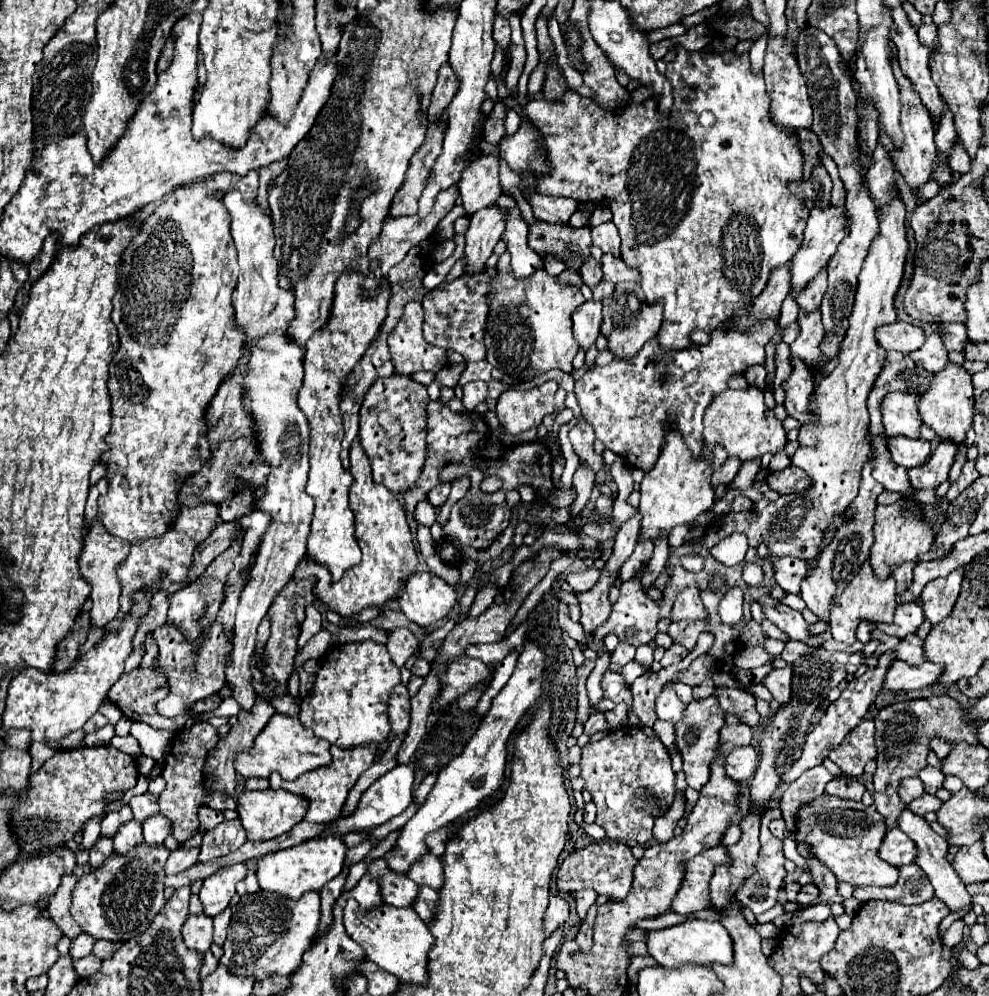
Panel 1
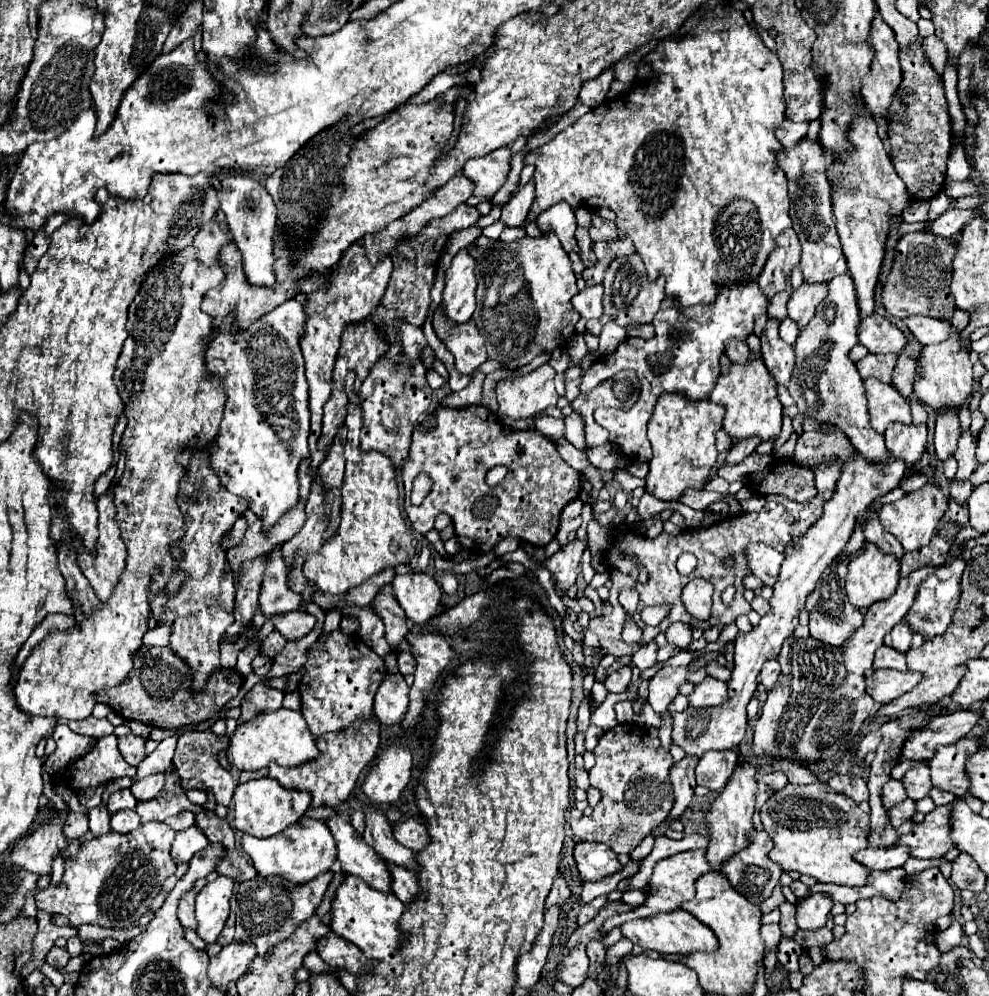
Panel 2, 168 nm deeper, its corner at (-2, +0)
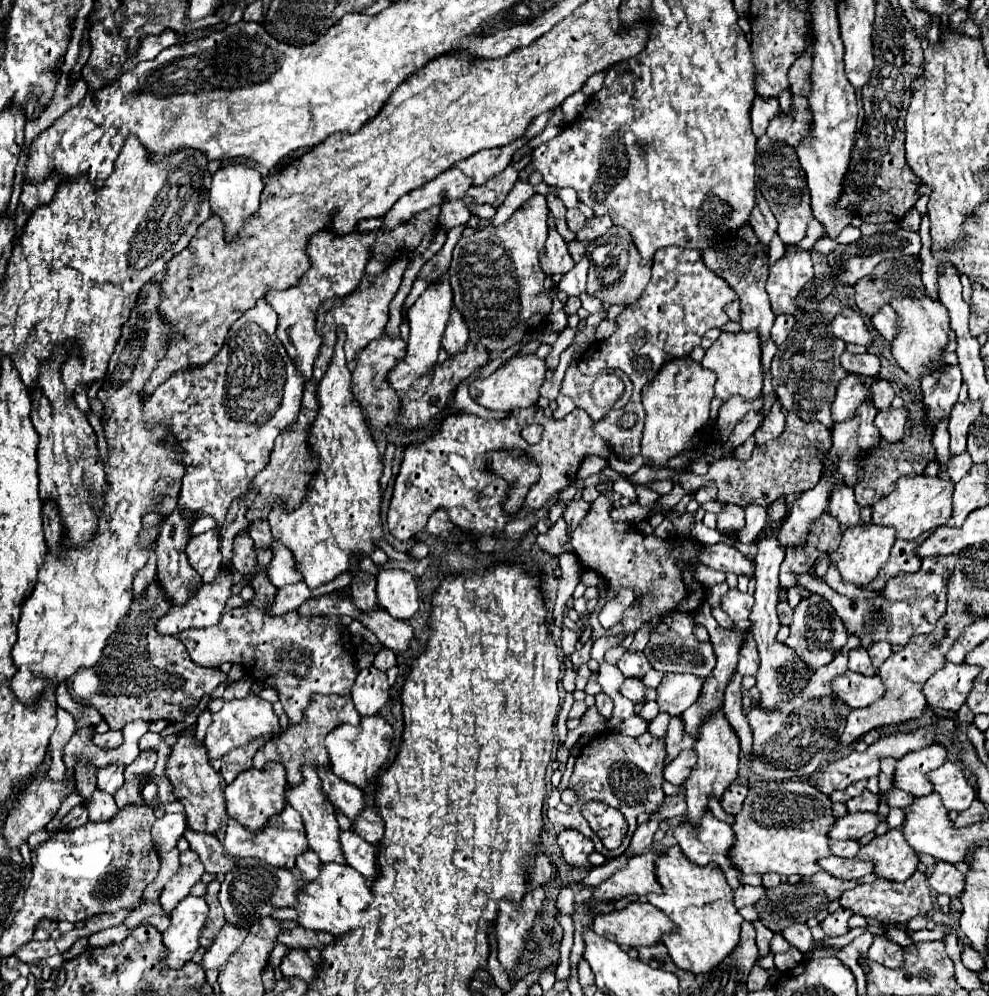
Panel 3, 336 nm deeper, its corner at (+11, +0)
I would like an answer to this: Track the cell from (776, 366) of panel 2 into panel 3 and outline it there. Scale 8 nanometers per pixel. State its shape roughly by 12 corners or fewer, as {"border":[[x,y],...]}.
{"border":[[745,224],[705,248],[705,266],[737,292],[739,324],[769,338],[769,256]]}

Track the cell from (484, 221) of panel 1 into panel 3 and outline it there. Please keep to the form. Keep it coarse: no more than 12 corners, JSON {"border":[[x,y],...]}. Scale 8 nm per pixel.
{"border":[[449,276],[411,306],[407,354],[389,386],[409,390],[431,372],[449,322]]}

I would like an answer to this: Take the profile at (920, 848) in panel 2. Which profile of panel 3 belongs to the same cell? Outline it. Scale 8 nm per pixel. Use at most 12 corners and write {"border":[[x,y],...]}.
{"border":[[901,828],[875,836],[855,856],[889,882],[917,870]]}

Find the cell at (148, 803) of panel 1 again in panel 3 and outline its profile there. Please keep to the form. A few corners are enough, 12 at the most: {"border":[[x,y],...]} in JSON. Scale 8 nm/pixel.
{"border":[[143,750],[125,766],[125,780],[135,780],[139,772],[153,772],[155,750]]}

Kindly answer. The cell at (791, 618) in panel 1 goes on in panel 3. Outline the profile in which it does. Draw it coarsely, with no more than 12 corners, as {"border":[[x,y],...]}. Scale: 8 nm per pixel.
{"border":[[729,590],[721,610],[737,624],[747,620],[753,596]]}

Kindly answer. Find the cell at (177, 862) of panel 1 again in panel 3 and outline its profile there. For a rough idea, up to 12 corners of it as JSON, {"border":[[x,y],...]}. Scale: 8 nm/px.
{"border":[[165,814],[151,828],[159,852],[173,850],[187,830],[183,814]]}

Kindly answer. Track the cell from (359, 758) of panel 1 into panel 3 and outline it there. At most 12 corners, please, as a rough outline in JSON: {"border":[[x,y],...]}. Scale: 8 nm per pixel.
{"border":[[313,696],[301,724],[275,736],[289,784],[327,766],[325,736],[359,724],[351,696]]}

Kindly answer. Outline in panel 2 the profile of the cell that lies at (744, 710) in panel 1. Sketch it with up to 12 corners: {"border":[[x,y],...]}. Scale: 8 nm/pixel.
{"border":[[708,676],[688,700],[694,708],[724,704],[726,682]]}

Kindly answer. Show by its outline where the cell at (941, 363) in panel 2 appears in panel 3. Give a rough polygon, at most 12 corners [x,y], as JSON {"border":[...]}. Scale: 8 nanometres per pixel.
{"border":[[927,292],[893,298],[891,352],[921,380],[943,366],[947,308]]}

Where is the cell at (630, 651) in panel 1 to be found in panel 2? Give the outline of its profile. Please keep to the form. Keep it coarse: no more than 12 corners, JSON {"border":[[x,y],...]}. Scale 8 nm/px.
{"border":[[620,666],[608,676],[608,692],[624,692],[632,680],[632,668]]}

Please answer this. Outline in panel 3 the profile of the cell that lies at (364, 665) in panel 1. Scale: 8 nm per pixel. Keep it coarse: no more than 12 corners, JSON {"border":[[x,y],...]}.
{"border":[[245,602],[179,638],[199,666],[237,662],[293,724],[311,694],[349,694],[337,616]]}

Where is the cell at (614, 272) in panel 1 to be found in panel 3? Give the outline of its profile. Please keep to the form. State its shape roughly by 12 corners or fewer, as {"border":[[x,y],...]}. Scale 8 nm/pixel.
{"border":[[609,216],[587,218],[579,240],[595,240],[609,230]]}

